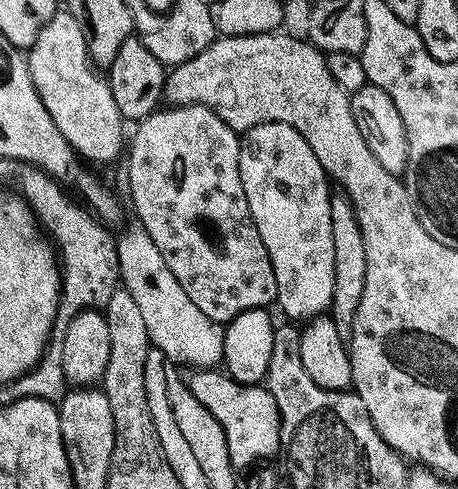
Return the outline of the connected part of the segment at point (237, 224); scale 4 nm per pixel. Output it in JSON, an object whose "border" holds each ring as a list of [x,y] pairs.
{"border":[[[173,106],[160,108],[147,118],[138,119],[135,135],[130,135],[127,158],[127,186],[135,205],[138,225],[157,244],[157,252],[169,264],[169,272],[177,276],[177,284],[185,288],[185,296],[209,316],[209,320],[225,326],[246,310],[261,310],[278,299],[277,276],[261,244],[261,236],[241,188],[239,167],[240,135],[217,112],[204,106]]]}

